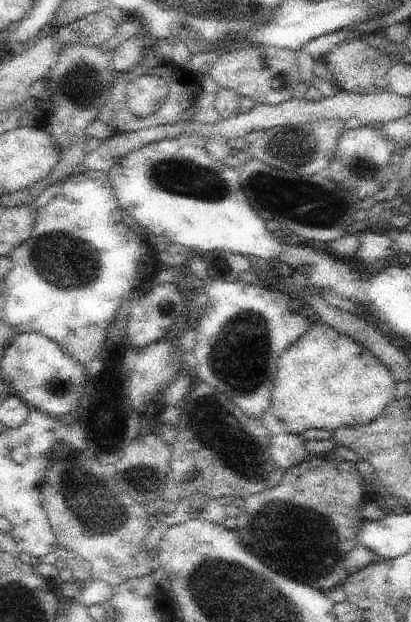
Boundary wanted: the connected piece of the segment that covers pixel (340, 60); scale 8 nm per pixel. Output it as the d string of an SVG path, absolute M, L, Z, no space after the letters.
M348 39L340 43L332 52L329 52L324 62L334 76L332 83L340 90L358 93L359 95L392 91L387 74L394 60L386 52L368 45L362 39Z

